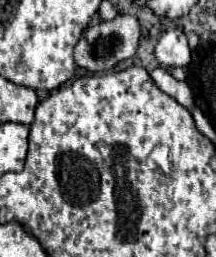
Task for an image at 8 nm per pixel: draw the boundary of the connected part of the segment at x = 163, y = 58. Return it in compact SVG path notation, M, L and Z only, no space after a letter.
M180 28L164 32L156 44L156 58L162 68L176 68L190 64L190 48L186 34Z

